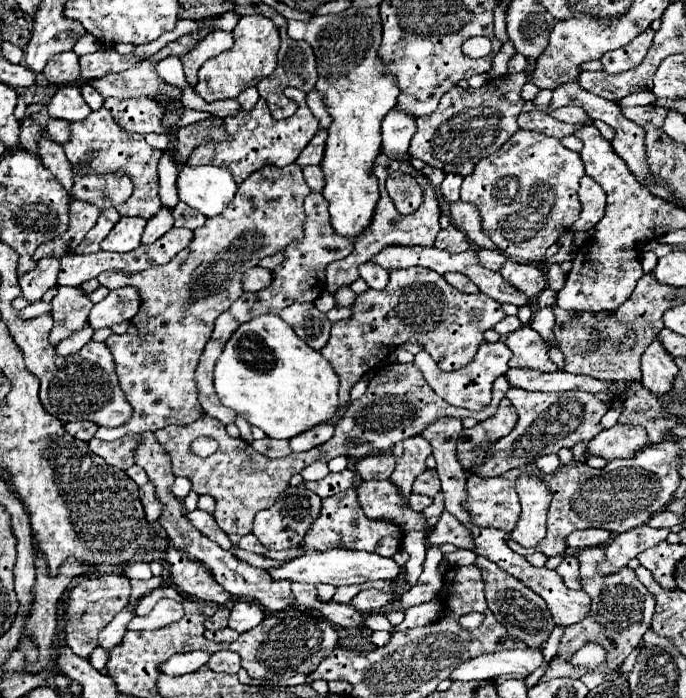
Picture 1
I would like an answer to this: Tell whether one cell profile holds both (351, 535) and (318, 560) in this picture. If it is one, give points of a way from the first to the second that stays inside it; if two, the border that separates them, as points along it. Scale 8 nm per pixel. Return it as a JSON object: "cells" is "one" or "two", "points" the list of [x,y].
{"cells":"two","points":[[307,552],[326,551],[326,549],[333,548],[346,548],[356,551],[374,552],[375,554],[382,555],[382,557],[392,558]]}

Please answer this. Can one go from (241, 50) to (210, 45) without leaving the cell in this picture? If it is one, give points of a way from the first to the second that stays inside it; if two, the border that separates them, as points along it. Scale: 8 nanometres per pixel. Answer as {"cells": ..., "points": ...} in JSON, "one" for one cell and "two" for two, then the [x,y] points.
{"cells":"two","points":[[194,87],[198,84],[198,71],[200,67],[206,61],[232,48],[232,32]]}

